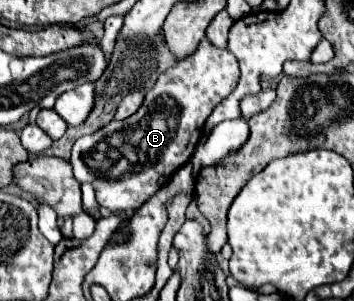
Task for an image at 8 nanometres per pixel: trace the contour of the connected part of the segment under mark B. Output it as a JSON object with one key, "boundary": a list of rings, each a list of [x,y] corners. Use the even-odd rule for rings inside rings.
{"boundary":[[[205,37],[193,55],[187,55],[159,75],[133,117],[111,121],[103,129],[75,141],[69,159],[75,179],[79,183],[91,183],[97,203],[113,213],[141,207],[145,199],[155,195],[191,159],[207,117],[235,89],[237,79],[237,59],[227,49],[211,45]],[[175,79],[181,83],[175,83]]]}

